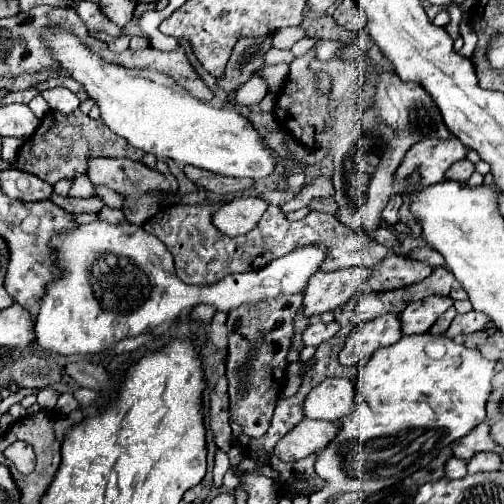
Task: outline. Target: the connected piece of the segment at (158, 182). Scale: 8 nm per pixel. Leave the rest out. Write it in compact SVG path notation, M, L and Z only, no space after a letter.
M92 158L90 168L88 168L88 178L94 186L108 186L114 192L124 194L126 204L124 204L122 210L124 210L128 222L138 226L142 226L148 218L152 218L165 205L161 198L146 196L146 192L150 192L150 190L176 192L178 190L178 182L172 174L160 174L160 172L144 166L142 162L132 162L128 158Z

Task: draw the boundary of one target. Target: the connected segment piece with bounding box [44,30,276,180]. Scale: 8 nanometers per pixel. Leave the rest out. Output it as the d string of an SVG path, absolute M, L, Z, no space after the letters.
M46 30L44 40L54 60L58 60L74 80L82 82L88 96L96 100L106 126L126 138L134 148L158 158L172 158L180 168L190 164L222 176L262 180L272 174L276 158L262 144L250 120L236 110L208 106L160 72L126 70L108 64L92 54L74 34Z

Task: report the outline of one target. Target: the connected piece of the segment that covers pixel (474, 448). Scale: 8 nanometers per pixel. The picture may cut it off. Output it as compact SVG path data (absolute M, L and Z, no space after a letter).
M482 422L458 442L458 446L454 448L454 456L468 460L476 452L488 452L488 450L496 450L496 448L498 448L498 444L494 444L494 440L490 440L490 426L486 422Z

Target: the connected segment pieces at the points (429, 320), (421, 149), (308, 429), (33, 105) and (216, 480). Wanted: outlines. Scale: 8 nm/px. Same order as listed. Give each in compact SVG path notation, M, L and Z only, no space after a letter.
M428 296L426 300L410 302L406 310L400 314L402 332L404 334L422 334L428 332L430 326L442 316L454 302L446 296Z
M450 136L450 140L438 140L438 138L422 138L418 144L414 144L398 172L396 172L396 184L394 184L394 192L402 194L404 188L406 188L406 182L404 178L414 172L416 168L420 170L422 174L422 186L428 186L428 184L434 184L434 182L440 182L444 178L444 172L458 160L464 160L466 154L470 150L456 138L456 136Z
M304 418L282 440L278 440L274 448L274 456L284 462L302 460L326 448L326 444L330 444L330 440L334 440L336 434L338 434L338 424Z
M36 94L32 100L30 100L30 110L36 114L36 118L42 118L46 112L48 112L48 104L46 104L46 100L40 96L40 94Z
M220 450L216 451L213 468L213 485L217 488L222 486L224 475L230 468L230 461L226 452Z

